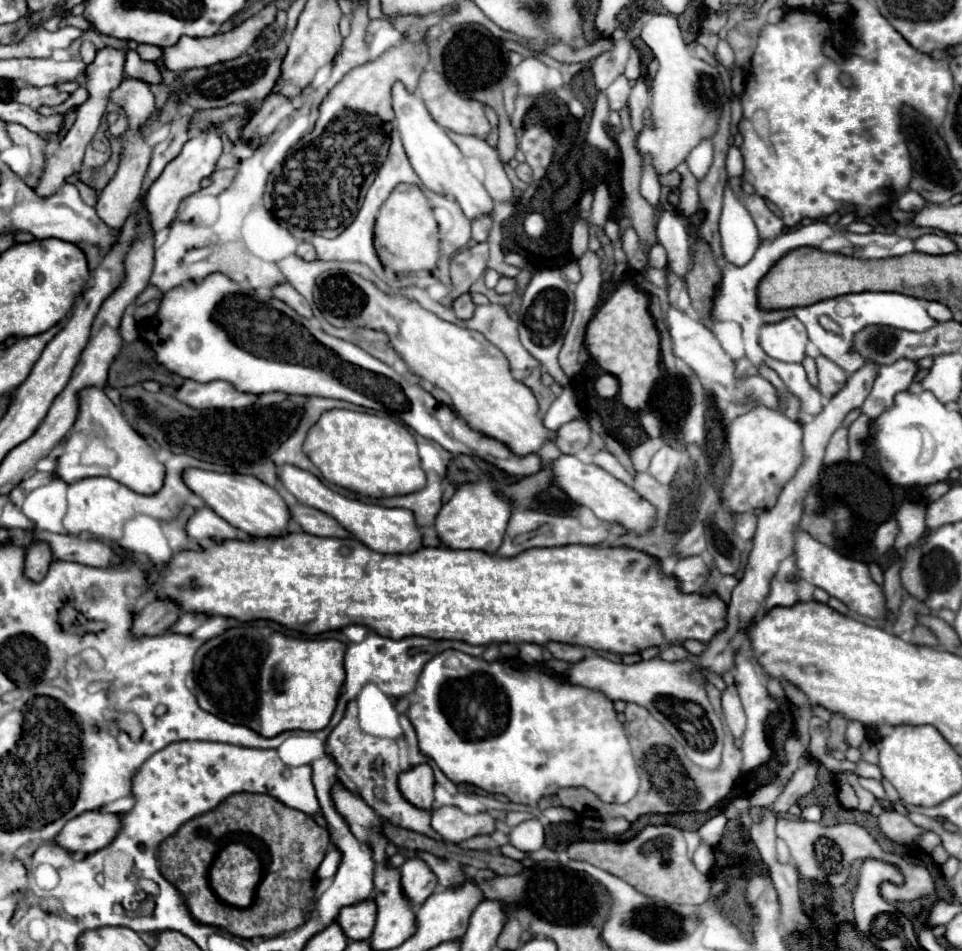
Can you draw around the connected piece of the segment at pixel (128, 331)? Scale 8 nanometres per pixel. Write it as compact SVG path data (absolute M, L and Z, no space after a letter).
M124 314L122 322L120 322L120 336L124 338L124 342L134 342L138 340L138 332L136 332L136 320L132 314Z

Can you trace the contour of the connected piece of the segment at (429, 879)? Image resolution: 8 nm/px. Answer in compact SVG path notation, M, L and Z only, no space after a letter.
M412 858L406 860L404 866L400 868L400 884L408 902L412 906L418 906L434 892L436 876L420 858Z

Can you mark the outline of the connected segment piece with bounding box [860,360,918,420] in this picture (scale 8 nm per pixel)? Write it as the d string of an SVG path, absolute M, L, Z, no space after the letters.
M898 360L890 366L878 368L874 386L872 386L868 398L864 400L864 404L860 406L860 410L872 420L876 416L880 416L892 404L896 392L908 390L916 372L918 372L918 368L916 368L916 362L912 362L912 360Z

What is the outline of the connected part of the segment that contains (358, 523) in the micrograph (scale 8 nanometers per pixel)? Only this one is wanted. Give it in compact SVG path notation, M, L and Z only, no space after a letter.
M284 464L278 468L278 478L282 480L284 488L296 496L296 500L304 506L316 508L324 514L328 514L330 518L334 518L344 530L350 532L352 538L356 538L358 542L366 544L368 548L372 548L374 552L384 552L384 554L408 554L414 552L422 546L422 536L420 530L414 522L412 512L408 512L406 508L386 508L386 506L378 506L378 504L366 504L354 498L346 498L334 490L330 490L328 486L324 486L314 474L300 470L292 464Z

